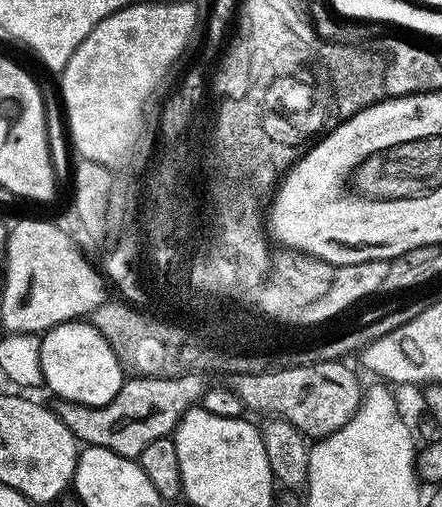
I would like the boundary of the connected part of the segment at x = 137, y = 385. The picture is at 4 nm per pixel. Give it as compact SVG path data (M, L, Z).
M199 372L182 374L180 378L128 377L109 404L90 406L59 400L54 403L53 409L79 444L109 448L109 452L117 452L117 456L138 459L149 444L174 435L185 412L192 409L209 390L203 378L204 375Z

